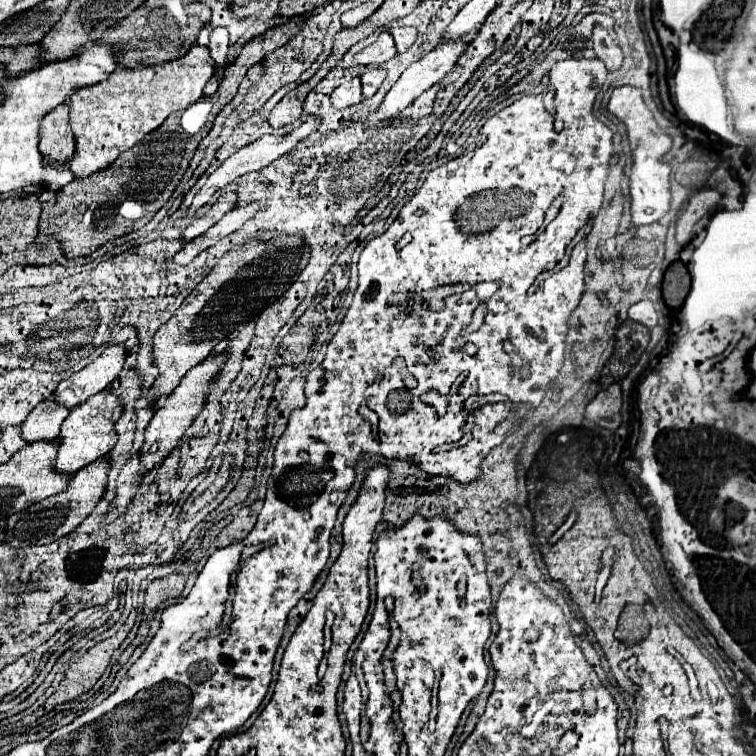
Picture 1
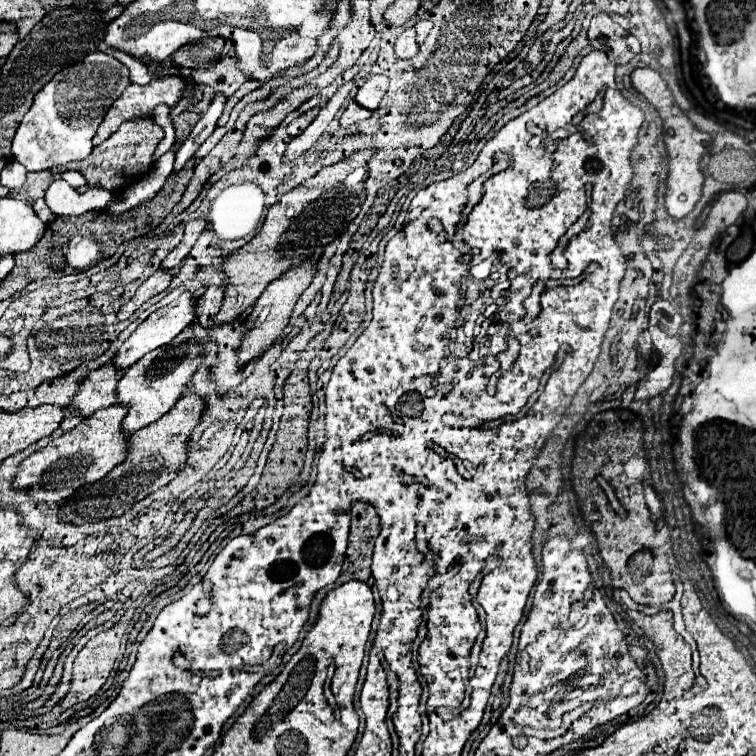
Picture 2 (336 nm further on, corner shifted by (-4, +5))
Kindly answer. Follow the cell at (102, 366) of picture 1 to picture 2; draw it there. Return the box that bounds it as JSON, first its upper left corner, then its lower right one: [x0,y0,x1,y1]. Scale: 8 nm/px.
[113,294,195,370]

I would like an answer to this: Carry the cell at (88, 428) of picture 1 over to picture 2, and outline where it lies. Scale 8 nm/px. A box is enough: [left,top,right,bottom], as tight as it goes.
[115,328,201,434]

